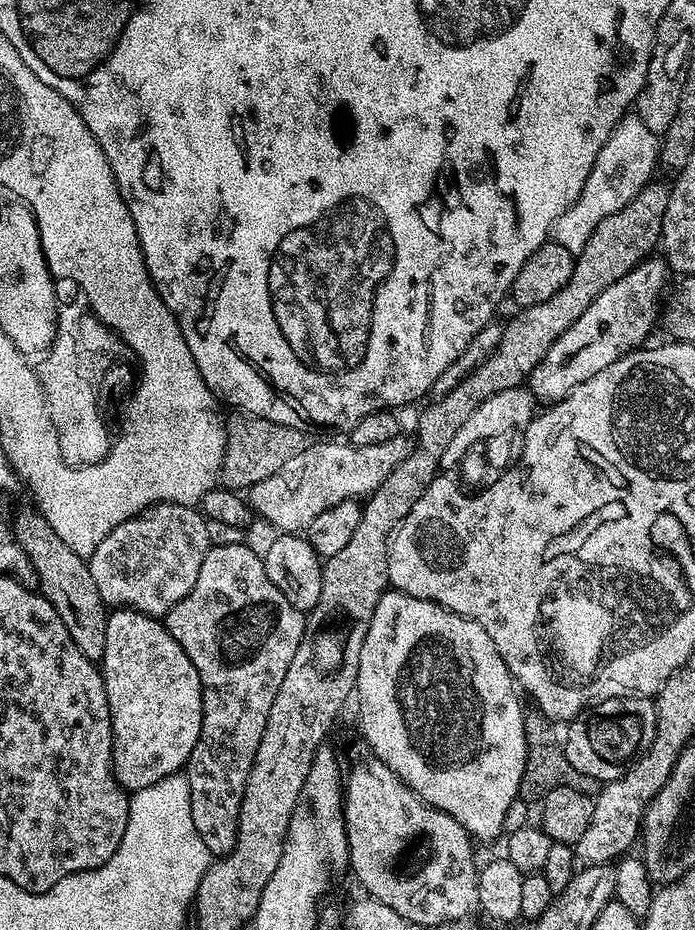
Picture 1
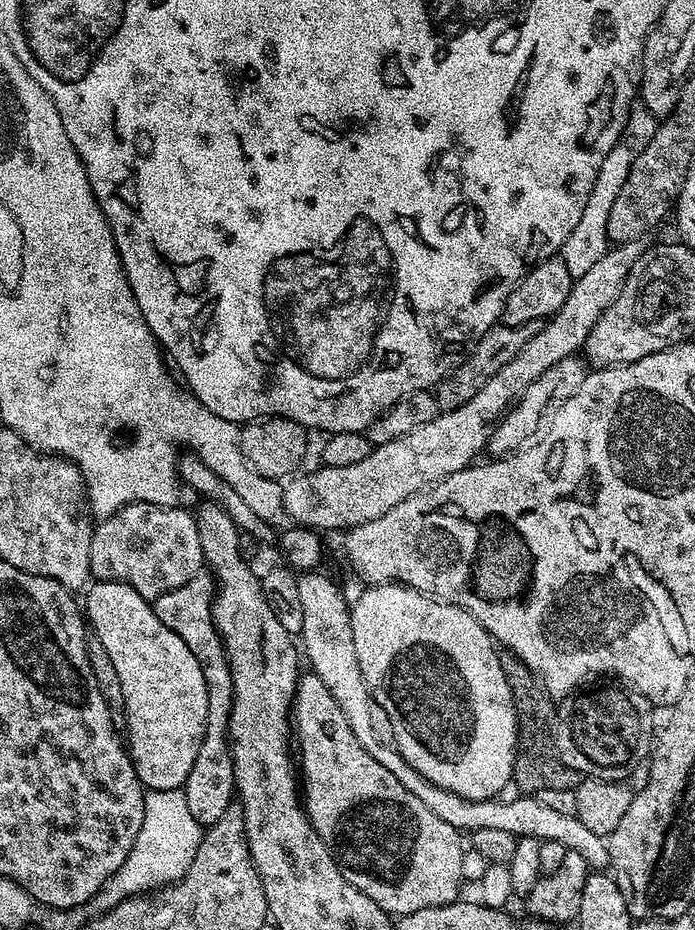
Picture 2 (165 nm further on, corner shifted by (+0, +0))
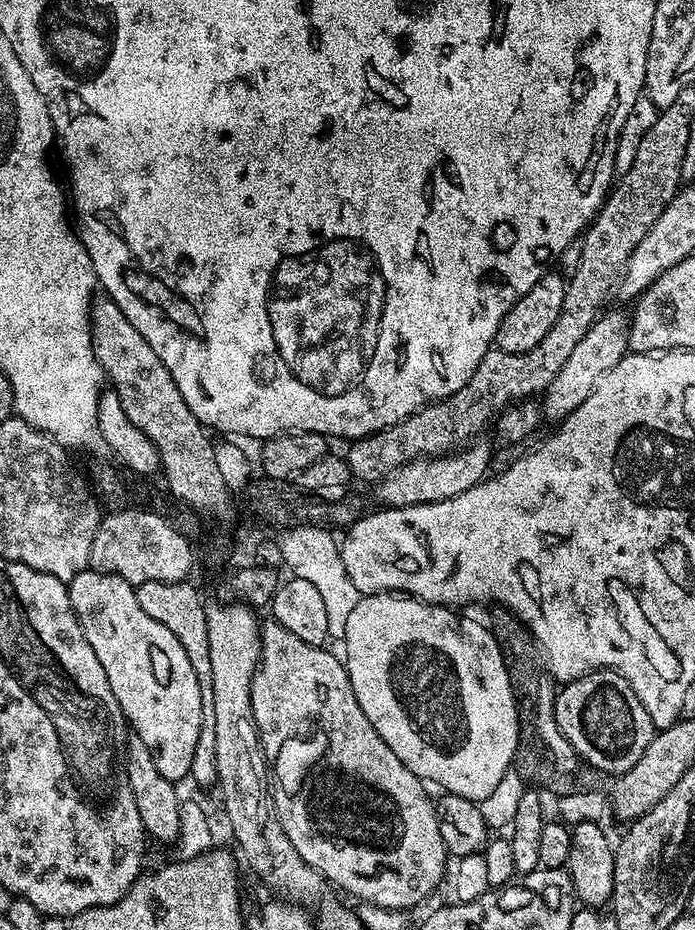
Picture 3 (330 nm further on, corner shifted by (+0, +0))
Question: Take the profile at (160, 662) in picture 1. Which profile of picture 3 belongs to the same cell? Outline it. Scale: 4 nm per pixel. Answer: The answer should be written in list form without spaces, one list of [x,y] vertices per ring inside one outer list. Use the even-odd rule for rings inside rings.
[[[89,570],[78,573],[67,586],[70,606],[76,611],[86,642],[94,646],[106,678],[110,678],[110,690],[118,698],[127,727],[150,746],[162,778],[187,781],[198,734],[202,734],[202,690],[182,642],[138,606],[135,587],[121,576]]]

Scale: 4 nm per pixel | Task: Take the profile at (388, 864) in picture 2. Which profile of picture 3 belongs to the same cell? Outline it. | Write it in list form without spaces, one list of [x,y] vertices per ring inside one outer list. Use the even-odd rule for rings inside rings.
[[[269,619],[260,629],[260,666],[252,679],[250,698],[252,699],[252,717],[256,719],[256,726],[260,729],[261,737],[270,739],[276,743],[276,753],[270,756],[270,787],[272,789],[272,805],[276,808],[276,817],[294,850],[305,860],[309,866],[320,873],[329,885],[337,884],[344,892],[357,896],[357,901],[365,904],[373,904],[376,907],[386,909],[409,910],[415,904],[420,904],[440,884],[444,876],[444,867],[450,863],[448,851],[444,849],[442,834],[438,834],[438,818],[436,817],[436,805],[433,797],[428,797],[425,781],[405,766],[402,758],[382,742],[378,730],[362,714],[362,706],[358,706],[358,698],[354,698],[352,683],[348,677],[345,661],[339,655],[331,656],[327,647],[315,648],[302,638],[290,634],[286,626],[282,626],[277,620]]]

